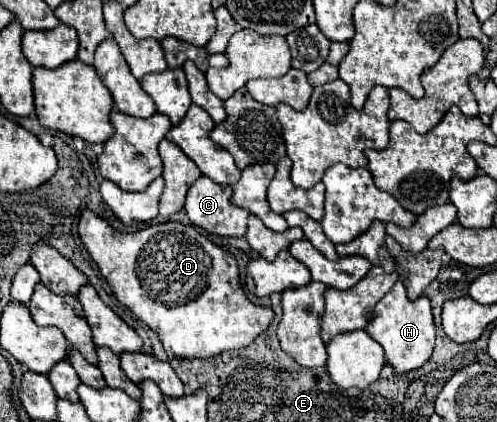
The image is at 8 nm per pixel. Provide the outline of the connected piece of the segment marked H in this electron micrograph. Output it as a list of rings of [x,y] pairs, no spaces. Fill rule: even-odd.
[[[400,276],[398,282],[392,286],[392,290],[376,304],[372,318],[364,330],[384,348],[386,360],[390,366],[394,366],[396,374],[404,374],[404,372],[420,368],[424,362],[430,360],[430,356],[434,352],[436,326],[434,326],[434,318],[432,318],[430,300],[426,296],[410,300],[406,296],[404,276]]]

